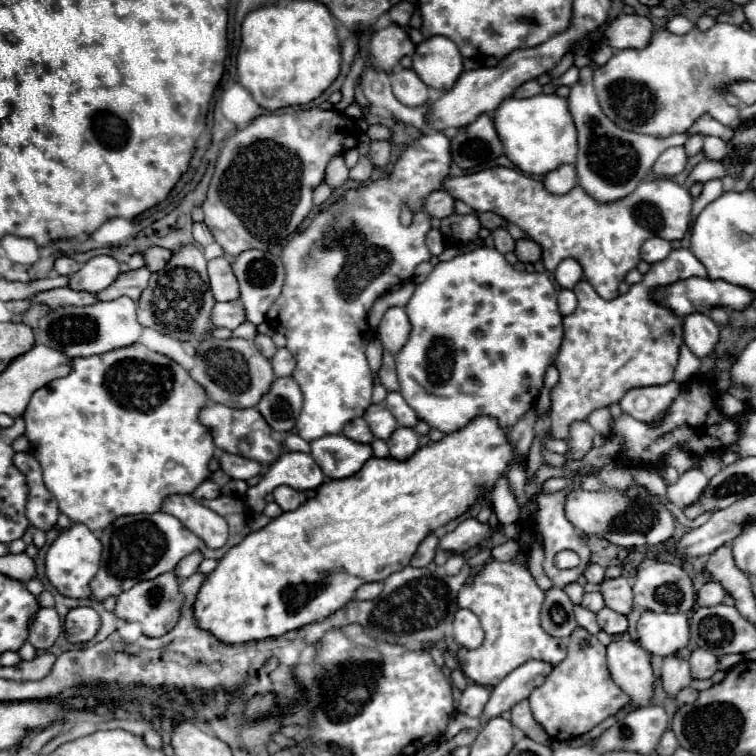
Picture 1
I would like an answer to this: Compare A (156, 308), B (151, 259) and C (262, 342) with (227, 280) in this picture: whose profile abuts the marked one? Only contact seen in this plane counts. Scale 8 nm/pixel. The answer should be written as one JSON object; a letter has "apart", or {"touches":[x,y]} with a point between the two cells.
{"A":{"touches":[208,282]},"B":"apart","C":"apart"}

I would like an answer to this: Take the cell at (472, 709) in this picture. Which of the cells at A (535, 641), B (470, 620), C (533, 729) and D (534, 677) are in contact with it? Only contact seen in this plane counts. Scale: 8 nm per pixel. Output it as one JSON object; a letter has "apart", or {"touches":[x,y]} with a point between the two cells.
{"A":{"touches":[480,684]},"B":"apart","C":"apart","D":{"touches":[486,702]}}

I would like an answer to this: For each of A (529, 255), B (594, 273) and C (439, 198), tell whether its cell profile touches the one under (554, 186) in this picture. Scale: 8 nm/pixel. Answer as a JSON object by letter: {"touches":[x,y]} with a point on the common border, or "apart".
{"A":"apart","B":{"touches":[555,192]},"C":"apart"}

